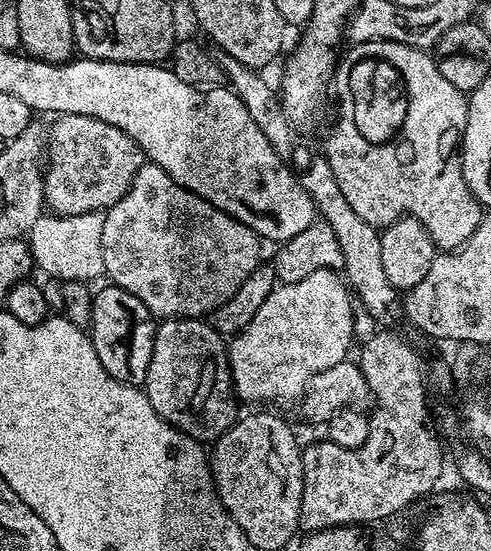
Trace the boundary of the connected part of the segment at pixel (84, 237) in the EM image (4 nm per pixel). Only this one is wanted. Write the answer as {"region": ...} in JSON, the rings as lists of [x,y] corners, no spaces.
{"region":[[[81,213],[57,217],[44,215],[33,223],[29,234],[29,246],[33,265],[36,270],[59,277],[60,282],[94,282],[94,277],[102,278],[103,260],[101,259],[101,227],[103,213]]]}

